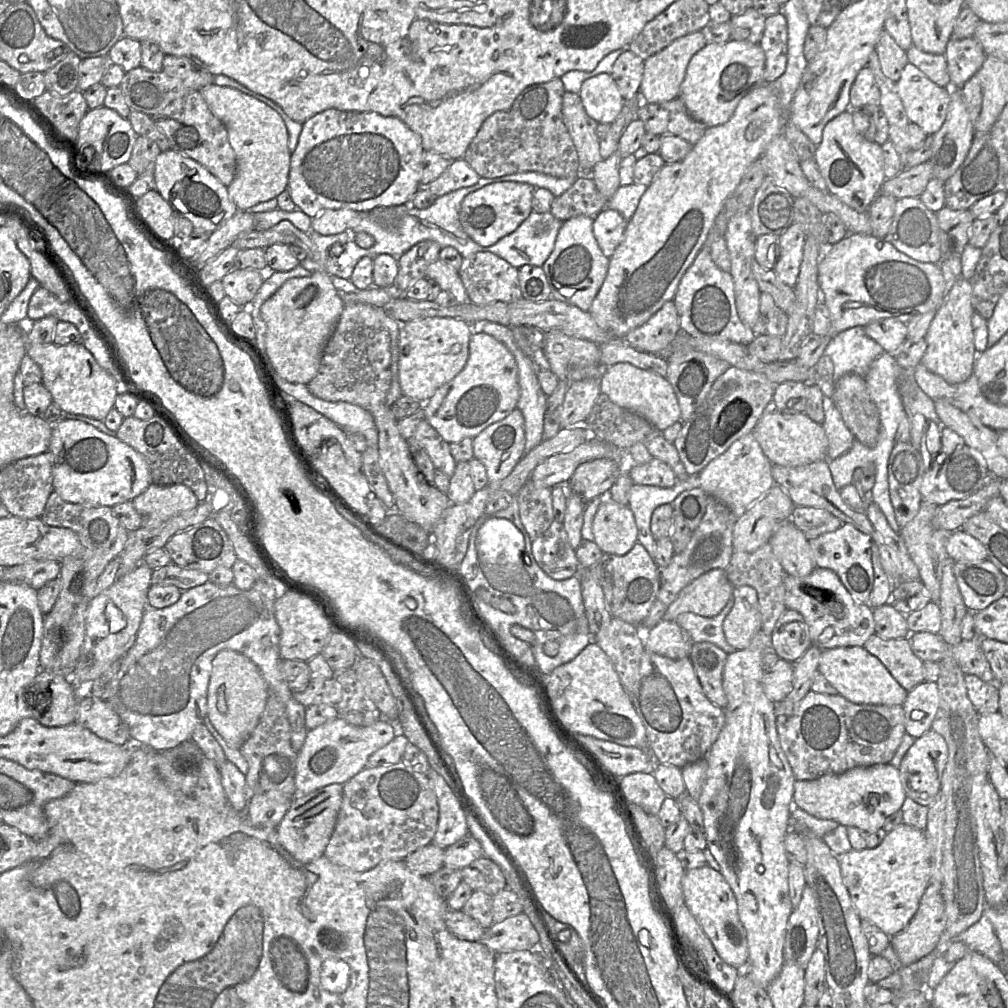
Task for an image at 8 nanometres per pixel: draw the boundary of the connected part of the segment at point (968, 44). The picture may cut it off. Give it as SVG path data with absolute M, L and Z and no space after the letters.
M951 37L945 51L950 88L961 87L981 68L986 54L974 38L956 39Z

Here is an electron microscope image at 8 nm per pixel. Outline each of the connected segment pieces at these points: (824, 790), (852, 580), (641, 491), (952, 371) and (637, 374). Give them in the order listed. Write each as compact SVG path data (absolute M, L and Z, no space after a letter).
M880 763L855 767L841 774L825 774L814 780L796 780L793 807L816 818L834 820L870 834L882 828L886 818L901 809L905 797L899 769L890 763Z
M843 523L837 530L808 542L816 567L833 570L855 600L868 604L874 584L871 536L850 523Z
M698 474L678 480L670 488L652 485L633 485L630 489L628 507L634 514L638 540L655 562L656 539L651 532L651 516L660 505L671 504L679 494L700 486Z
M960 277L939 306L924 337L927 349L921 359L921 364L949 384L962 383L973 374L974 363L978 356L972 328L974 313L971 282Z
M617 363L604 367L599 381L601 393L606 394L612 402L620 407L641 415L660 432L680 421L678 400L666 377L629 363Z

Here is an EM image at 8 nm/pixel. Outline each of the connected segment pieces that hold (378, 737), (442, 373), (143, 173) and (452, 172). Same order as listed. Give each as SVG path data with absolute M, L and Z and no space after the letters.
M337 717L308 730L304 745L298 752L295 786L297 795L306 795L330 784L344 784L366 768L369 757L395 737L391 722L381 718L370 726L356 726Z
M430 317L400 324L398 381L401 392L425 403L466 365L472 326L449 317Z
M137 136L129 161L127 162L149 185L154 187L154 168L160 154L158 145L145 136Z
M452 160L448 168L426 187L433 195L440 197L461 188L475 185L480 176L464 160Z

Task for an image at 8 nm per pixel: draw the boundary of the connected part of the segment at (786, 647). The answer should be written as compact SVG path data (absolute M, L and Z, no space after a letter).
M786 609L773 628L770 644L780 659L791 663L799 660L812 645L803 616L796 610Z

